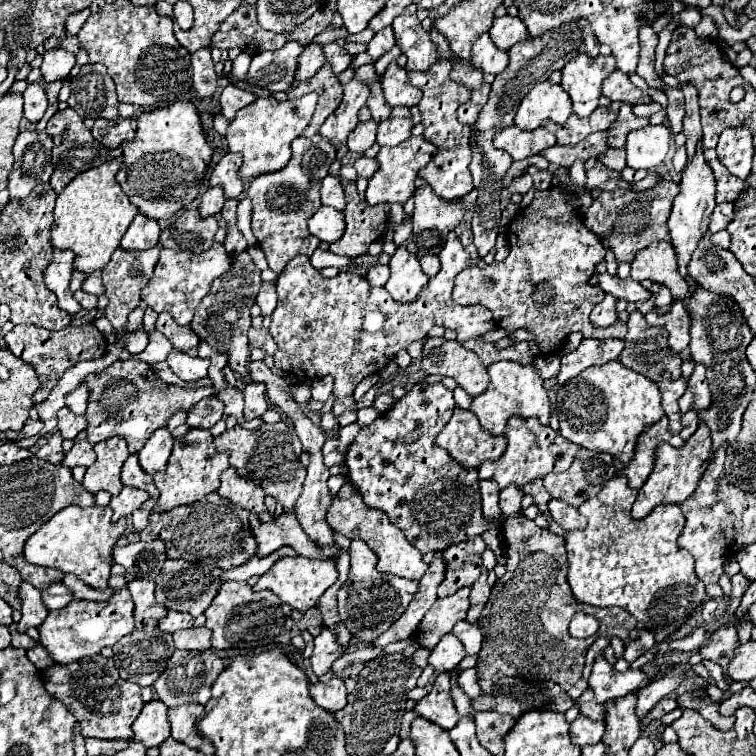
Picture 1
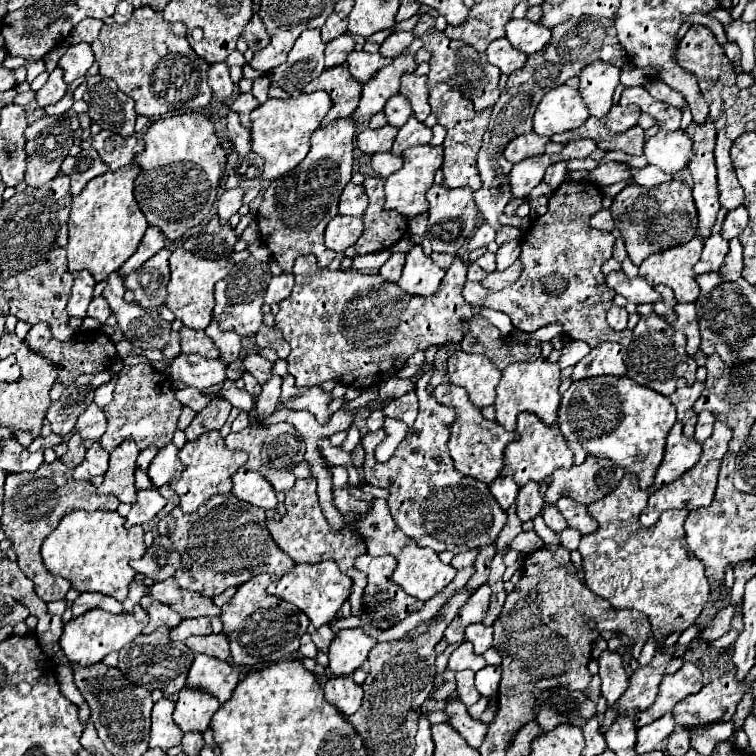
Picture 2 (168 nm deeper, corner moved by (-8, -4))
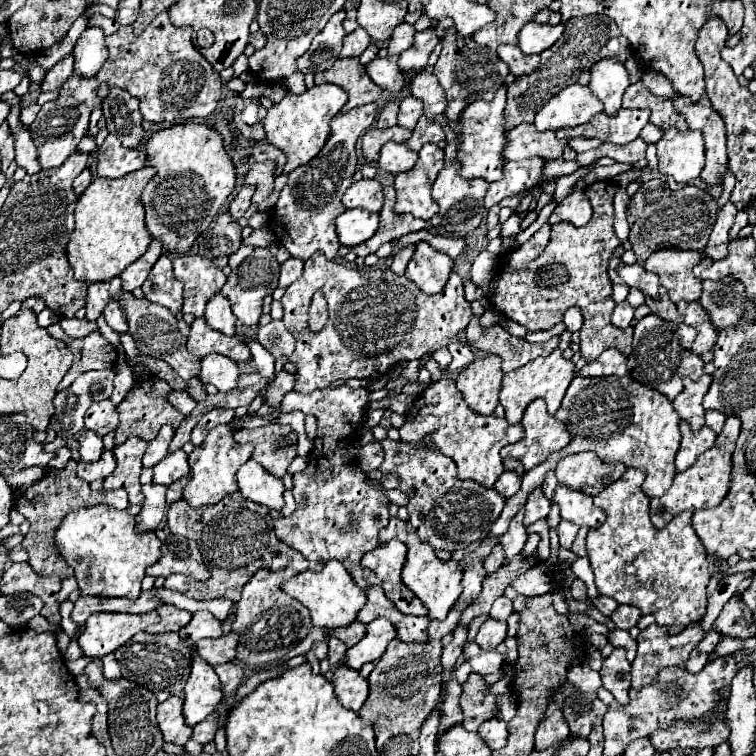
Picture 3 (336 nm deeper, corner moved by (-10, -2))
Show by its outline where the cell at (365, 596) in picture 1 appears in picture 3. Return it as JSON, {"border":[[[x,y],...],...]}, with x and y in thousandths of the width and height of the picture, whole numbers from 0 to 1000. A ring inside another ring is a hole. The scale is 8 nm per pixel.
{"border":[[[513,716],[497,724],[495,729],[484,731],[479,737],[479,750],[495,753],[500,766],[505,769],[511,790],[524,800],[526,808],[537,813],[563,813],[563,803],[542,779],[532,771],[532,750],[537,745],[537,729],[540,724],[532,716]]]}

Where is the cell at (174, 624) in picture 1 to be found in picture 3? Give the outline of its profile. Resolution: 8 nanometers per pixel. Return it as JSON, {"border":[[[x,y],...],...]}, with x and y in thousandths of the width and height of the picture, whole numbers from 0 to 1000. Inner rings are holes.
{"border":[[[262,808],[262,811],[257,811],[254,821],[238,835],[238,845],[249,856],[257,856],[270,843],[283,843],[286,845],[291,840],[294,840],[291,821],[278,808]]]}

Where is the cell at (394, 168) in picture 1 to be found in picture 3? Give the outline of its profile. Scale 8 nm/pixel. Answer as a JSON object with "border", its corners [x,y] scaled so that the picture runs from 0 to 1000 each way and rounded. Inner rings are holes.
{"border":[[[563,189],[556,200],[553,216],[537,226],[524,231],[524,282],[542,282],[556,290],[569,290],[579,282],[579,269],[571,263],[571,242],[582,224],[587,221],[587,200]]]}

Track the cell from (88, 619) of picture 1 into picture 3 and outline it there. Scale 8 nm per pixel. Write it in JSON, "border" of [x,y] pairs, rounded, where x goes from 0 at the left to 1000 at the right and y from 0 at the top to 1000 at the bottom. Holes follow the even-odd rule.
{"border":[[[206,808],[190,813],[122,811],[114,821],[114,835],[103,843],[103,853],[116,869],[138,869],[209,821],[212,813]]]}

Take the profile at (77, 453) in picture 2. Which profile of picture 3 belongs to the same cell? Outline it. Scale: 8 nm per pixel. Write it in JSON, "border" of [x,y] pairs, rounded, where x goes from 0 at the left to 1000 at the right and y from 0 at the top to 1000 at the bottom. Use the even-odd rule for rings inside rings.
{"border":[[[111,567],[103,578],[103,586],[106,586],[106,604],[108,604],[111,612],[132,607],[132,602],[138,597],[138,586],[135,586],[132,575],[127,575],[124,570]]]}

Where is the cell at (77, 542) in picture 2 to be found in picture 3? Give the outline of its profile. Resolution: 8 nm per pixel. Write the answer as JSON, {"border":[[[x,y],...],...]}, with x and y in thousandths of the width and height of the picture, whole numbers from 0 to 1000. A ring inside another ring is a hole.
{"border":[[[143,668],[93,676],[77,697],[74,724],[98,753],[106,784],[119,790],[183,792],[193,750],[214,737],[214,716],[204,705],[183,705],[177,684],[169,676],[153,676]]]}

